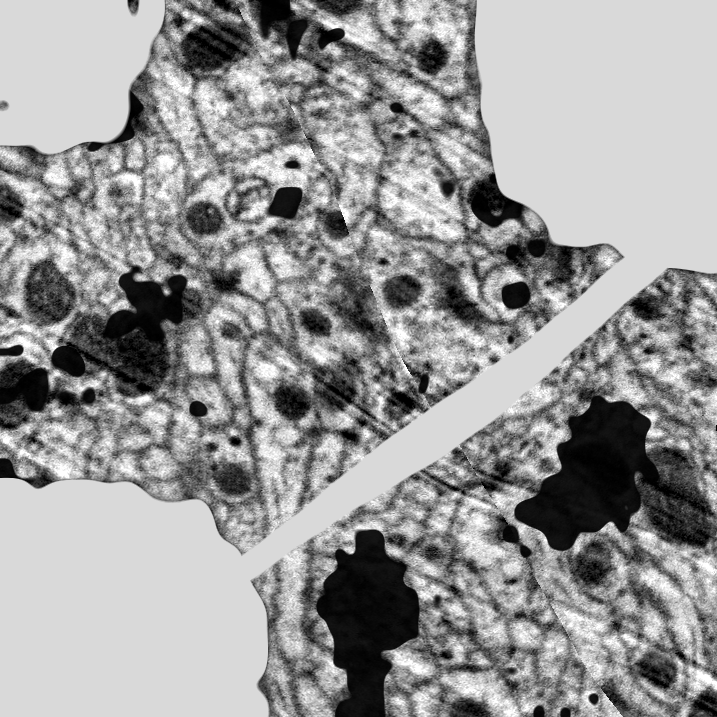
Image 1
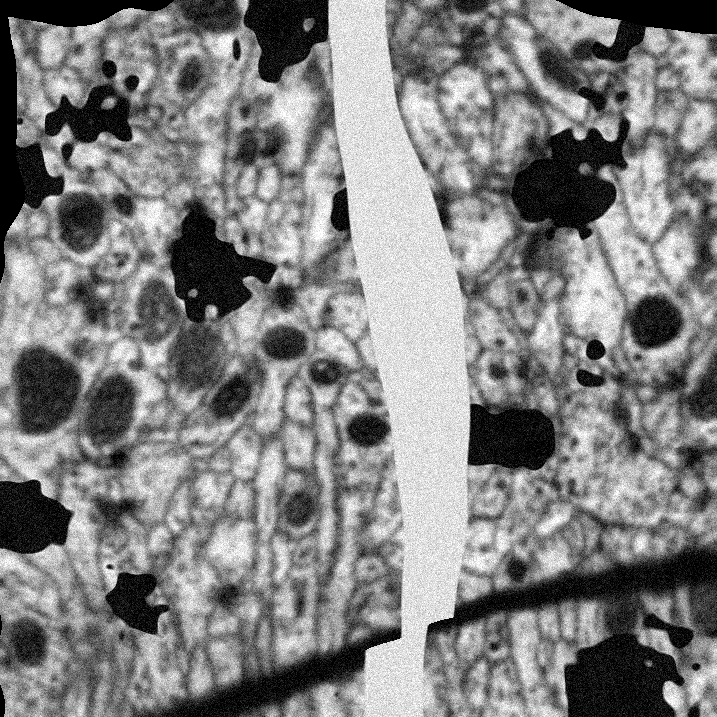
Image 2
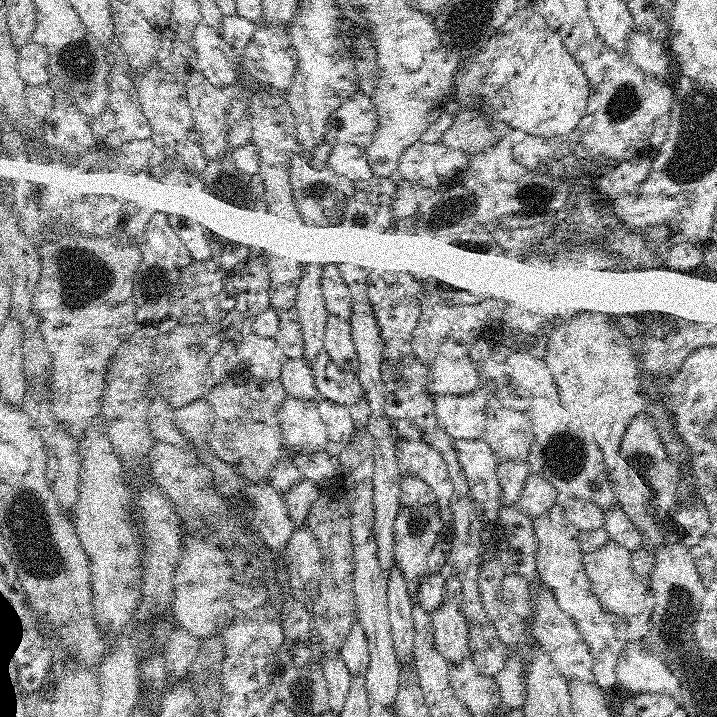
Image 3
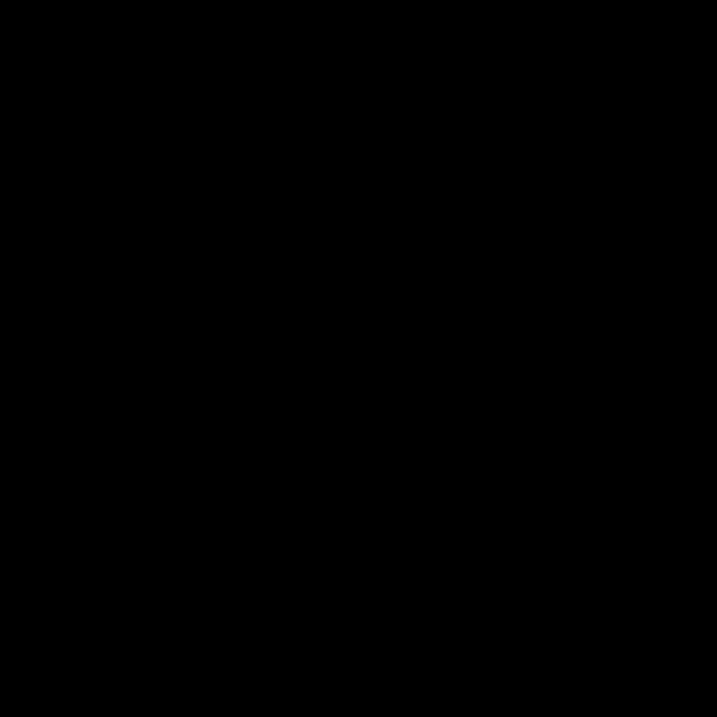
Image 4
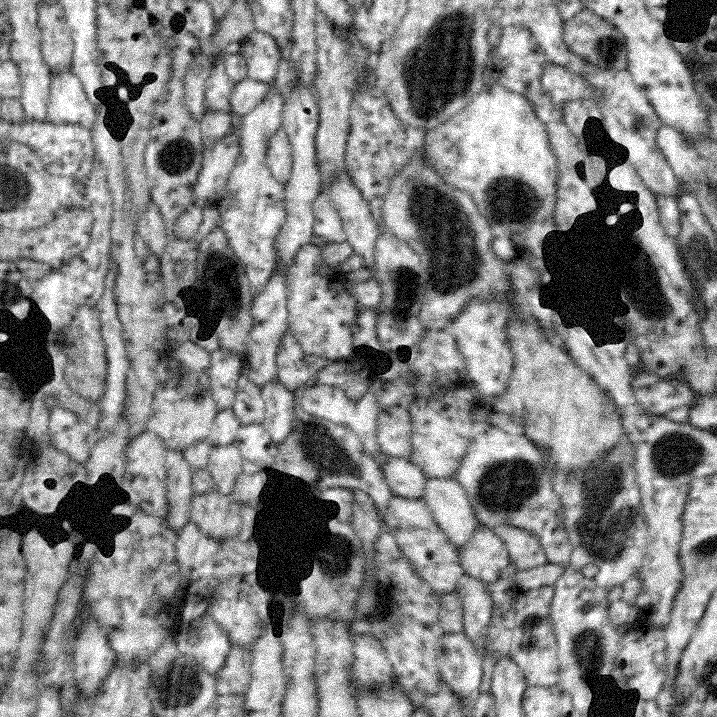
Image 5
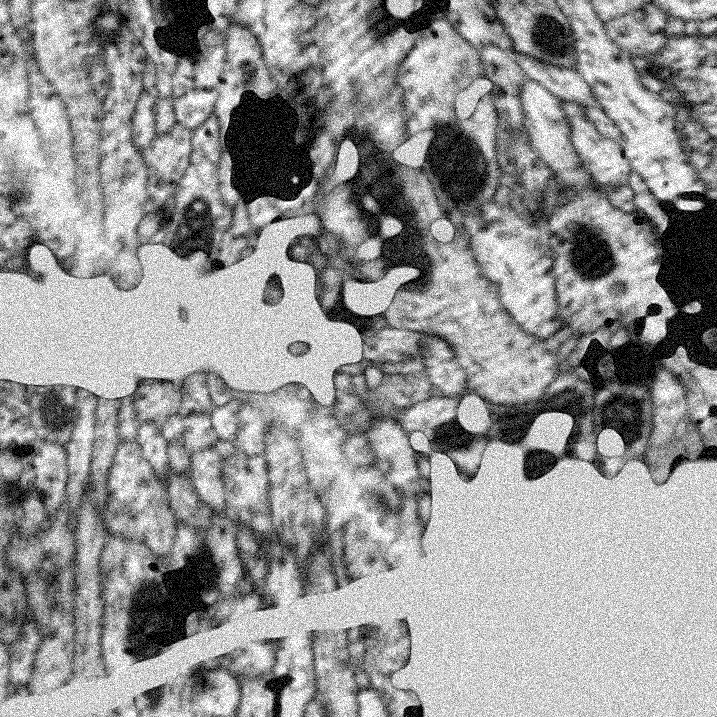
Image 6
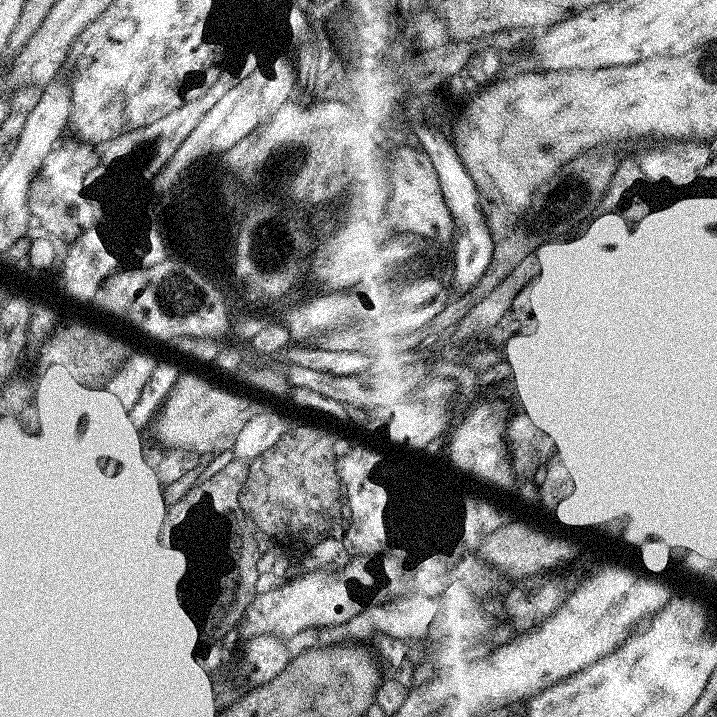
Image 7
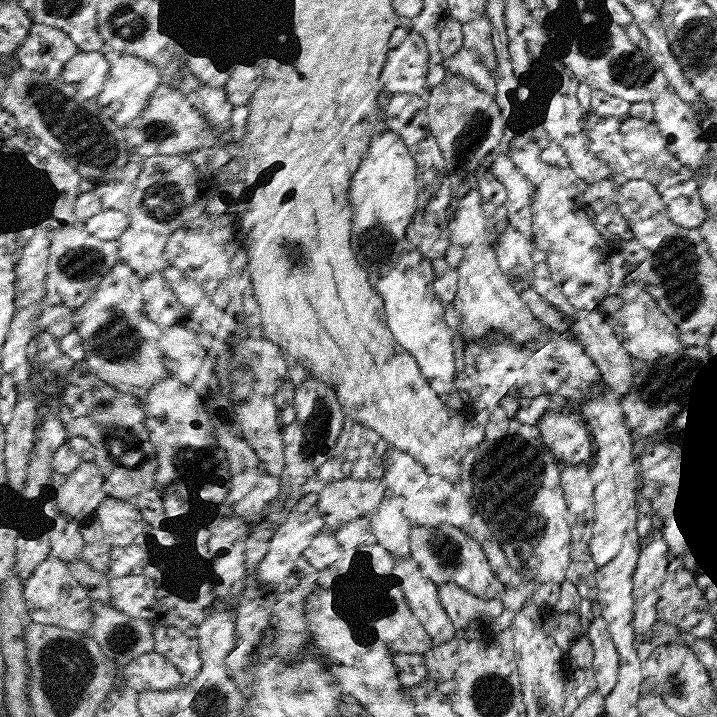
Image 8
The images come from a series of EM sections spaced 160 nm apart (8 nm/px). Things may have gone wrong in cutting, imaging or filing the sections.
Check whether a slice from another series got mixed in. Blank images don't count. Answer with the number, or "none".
7

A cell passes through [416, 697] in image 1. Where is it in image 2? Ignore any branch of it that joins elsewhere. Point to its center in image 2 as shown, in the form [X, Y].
[475, 687]

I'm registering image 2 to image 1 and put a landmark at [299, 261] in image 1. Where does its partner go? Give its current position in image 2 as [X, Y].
[491, 317]

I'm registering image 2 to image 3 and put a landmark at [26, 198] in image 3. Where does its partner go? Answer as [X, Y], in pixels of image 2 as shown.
[10, 298]

